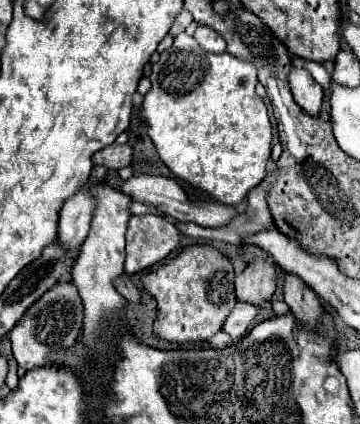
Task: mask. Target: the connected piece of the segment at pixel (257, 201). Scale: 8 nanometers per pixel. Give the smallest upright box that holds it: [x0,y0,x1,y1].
[176,161,278,245]

